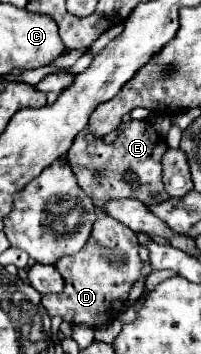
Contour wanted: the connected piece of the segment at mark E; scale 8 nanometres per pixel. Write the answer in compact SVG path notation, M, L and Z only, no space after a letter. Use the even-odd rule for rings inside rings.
M131 121L127 125L127 129L113 143L103 143L101 139L91 137L89 129L83 129L75 137L71 149L67 151L67 161L71 163L71 169L73 169L79 185L83 187L83 191L89 193L95 207L99 207L103 211L103 207L109 201L121 199L121 197L133 197L133 199L143 201L145 205L161 203L161 201L169 199L169 195L165 193L165 189L161 185L161 157L163 157L165 151L167 151L167 145L159 137L159 133L153 129L151 123L147 123L147 121ZM91 167L99 169L103 173L99 183L91 183ZM127 169L137 173L137 177L141 181L141 187L135 189L135 191L131 191L131 187L121 177L123 171L127 171ZM153 193L157 193L157 197L153 197Z

